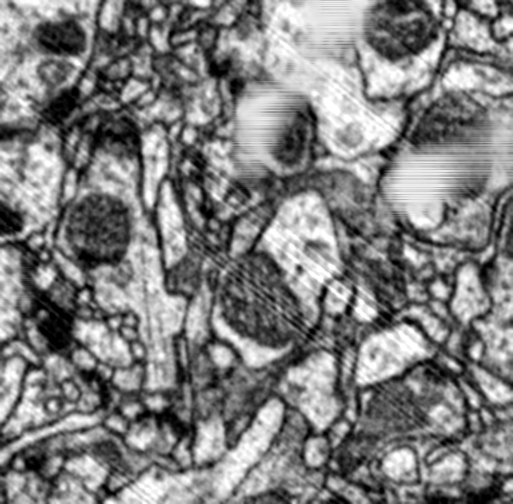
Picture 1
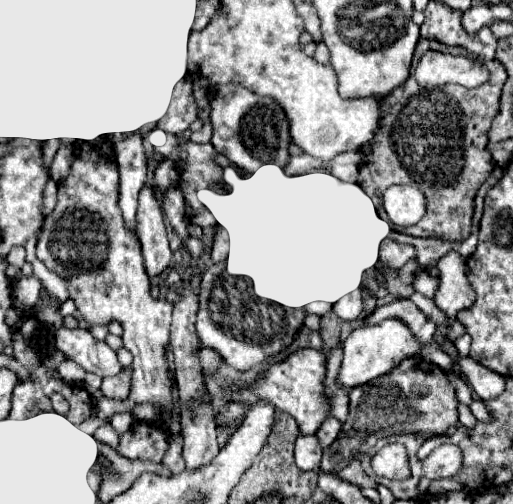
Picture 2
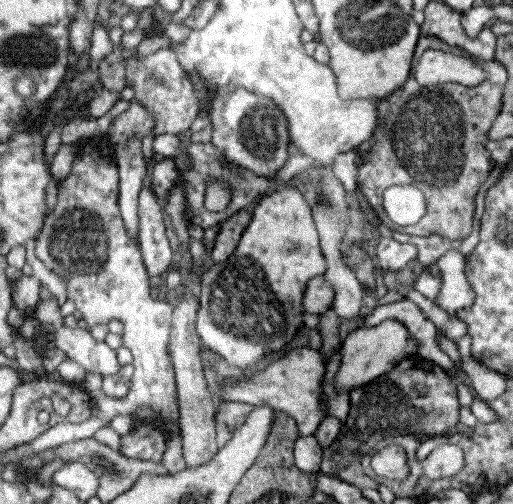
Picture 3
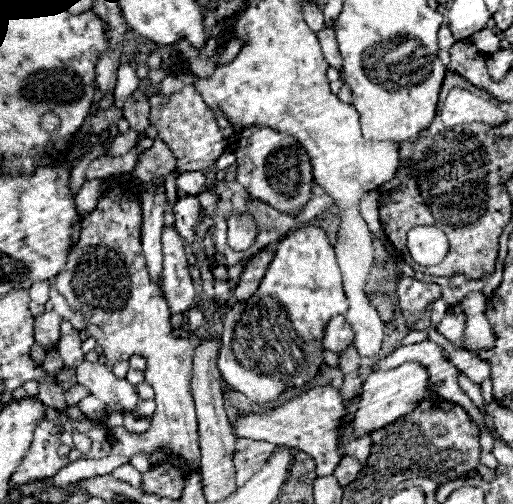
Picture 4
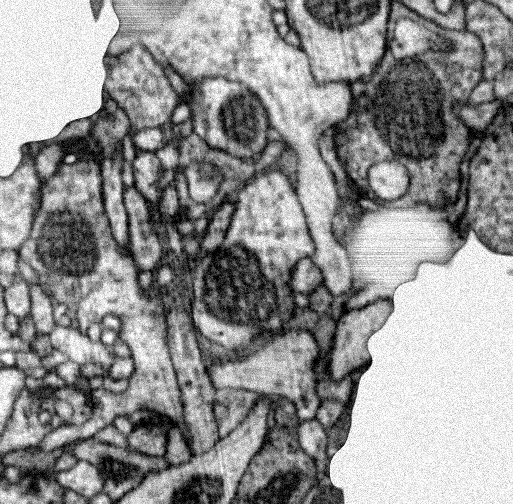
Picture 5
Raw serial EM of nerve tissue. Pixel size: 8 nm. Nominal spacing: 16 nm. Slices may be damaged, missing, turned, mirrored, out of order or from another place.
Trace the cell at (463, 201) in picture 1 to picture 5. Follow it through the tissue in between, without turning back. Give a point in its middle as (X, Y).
(410, 119)

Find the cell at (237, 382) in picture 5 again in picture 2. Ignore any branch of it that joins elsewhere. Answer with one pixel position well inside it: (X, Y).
(295, 384)

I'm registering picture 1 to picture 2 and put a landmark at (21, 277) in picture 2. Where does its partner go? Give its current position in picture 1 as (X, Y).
(38, 264)

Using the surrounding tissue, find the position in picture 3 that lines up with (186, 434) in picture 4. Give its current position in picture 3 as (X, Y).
(166, 397)

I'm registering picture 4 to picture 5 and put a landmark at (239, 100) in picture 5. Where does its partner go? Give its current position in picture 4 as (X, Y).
(285, 152)

